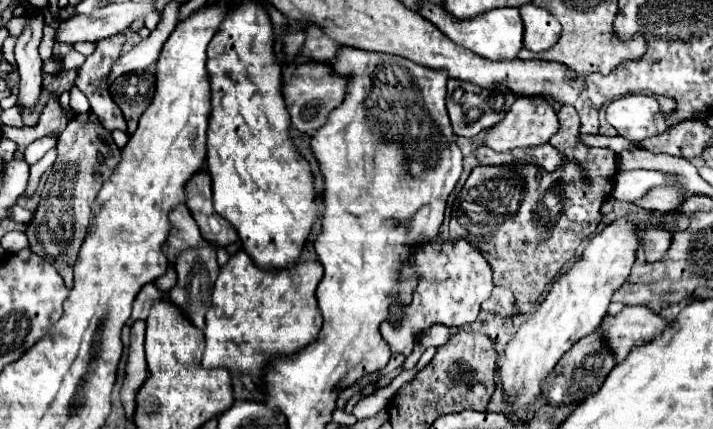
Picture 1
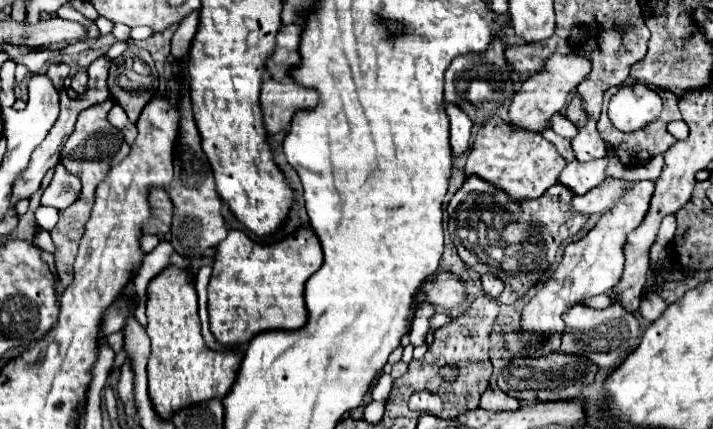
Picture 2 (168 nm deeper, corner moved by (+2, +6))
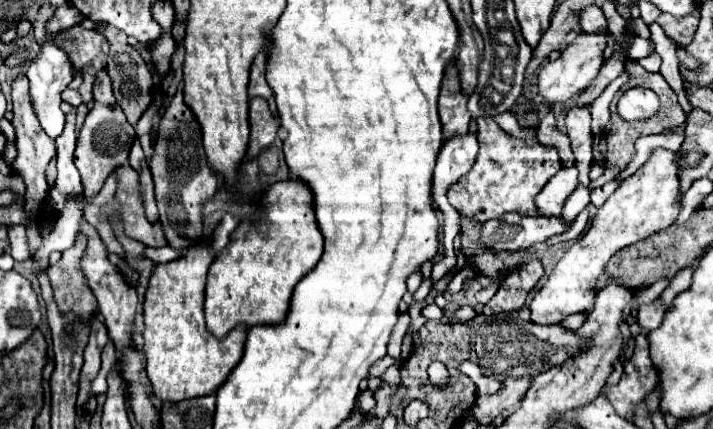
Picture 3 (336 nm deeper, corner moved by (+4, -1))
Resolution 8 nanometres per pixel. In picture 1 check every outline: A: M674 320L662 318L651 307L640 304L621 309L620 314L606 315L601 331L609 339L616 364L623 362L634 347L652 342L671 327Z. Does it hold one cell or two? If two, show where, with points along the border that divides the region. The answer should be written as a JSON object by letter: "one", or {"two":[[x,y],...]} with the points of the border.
{"A":"one"}

